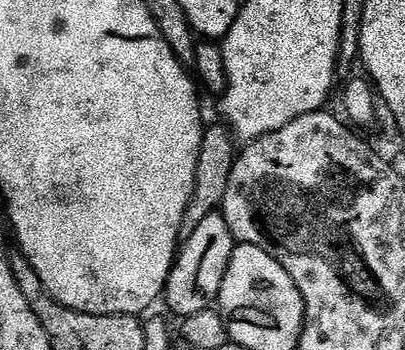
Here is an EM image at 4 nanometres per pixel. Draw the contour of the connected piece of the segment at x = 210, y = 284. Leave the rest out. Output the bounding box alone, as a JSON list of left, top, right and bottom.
[165,212,236,319]

